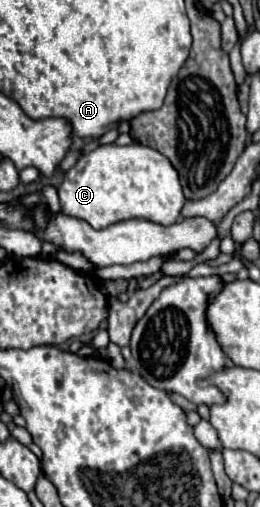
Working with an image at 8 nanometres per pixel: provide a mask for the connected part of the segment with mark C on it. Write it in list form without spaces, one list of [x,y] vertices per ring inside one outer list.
[[[115,143],[99,145],[91,153],[81,155],[59,185],[59,201],[63,213],[87,221],[93,229],[105,229],[125,219],[147,219],[169,227],[177,223],[185,205],[179,175],[171,161],[139,143],[125,147]]]

